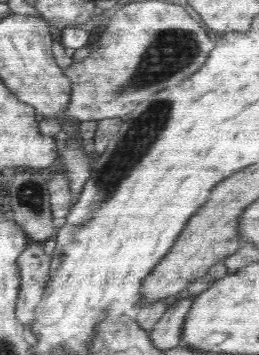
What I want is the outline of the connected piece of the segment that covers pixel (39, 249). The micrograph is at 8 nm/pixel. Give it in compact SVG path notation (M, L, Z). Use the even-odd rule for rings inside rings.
M30 242L19 256L21 286L16 302L16 316L21 324L29 324L26 330L33 328L33 314L51 282L51 255L47 255L44 245Z

